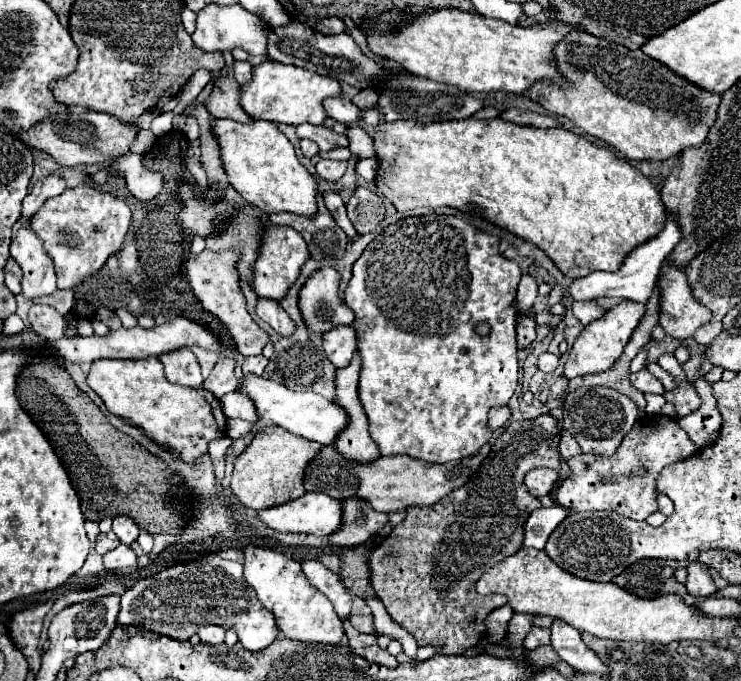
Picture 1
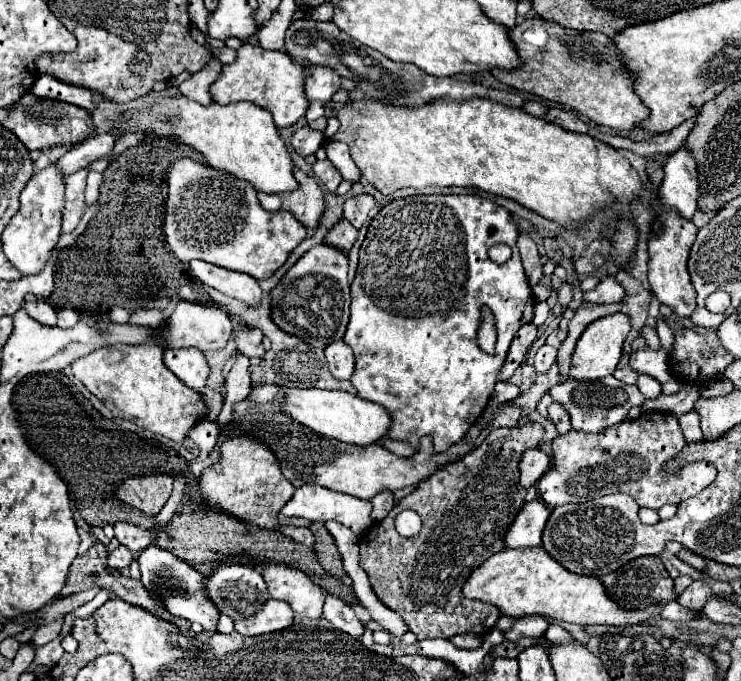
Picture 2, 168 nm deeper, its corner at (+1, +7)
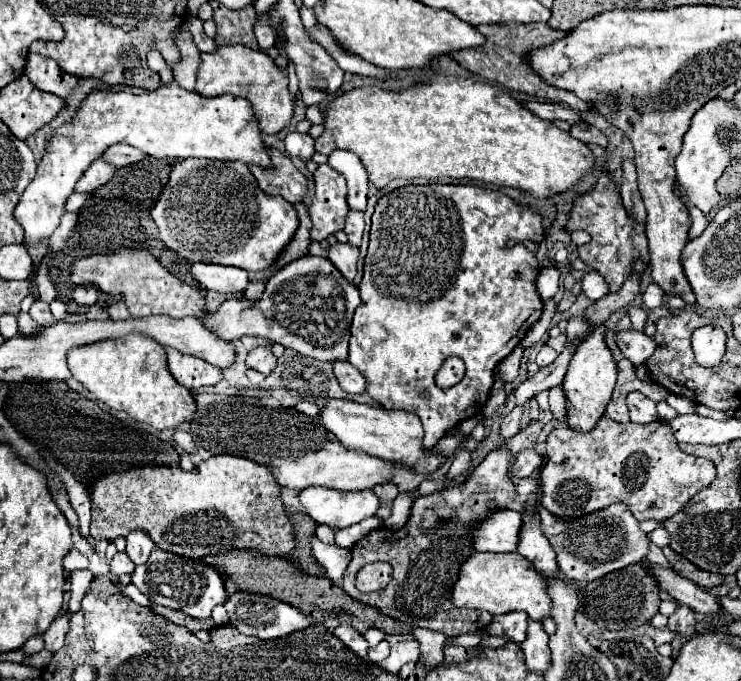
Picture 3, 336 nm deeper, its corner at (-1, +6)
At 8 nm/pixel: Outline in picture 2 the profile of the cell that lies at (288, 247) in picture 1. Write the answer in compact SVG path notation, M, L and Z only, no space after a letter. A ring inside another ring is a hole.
M179 158L169 168L167 184L169 192L165 200L165 242L169 244L171 252L183 262L199 258L227 270L245 272L255 280L267 280L285 264L293 248L297 248L305 240L307 230L289 212L263 210L249 182L223 174L217 168L199 164L191 158Z

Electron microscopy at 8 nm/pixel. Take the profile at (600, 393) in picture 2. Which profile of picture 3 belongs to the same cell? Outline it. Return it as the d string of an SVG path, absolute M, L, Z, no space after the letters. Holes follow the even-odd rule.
M629 393L627 395L627 405L629 407L629 417L633 423L647 425L657 421L657 407L651 399L647 399L643 393Z

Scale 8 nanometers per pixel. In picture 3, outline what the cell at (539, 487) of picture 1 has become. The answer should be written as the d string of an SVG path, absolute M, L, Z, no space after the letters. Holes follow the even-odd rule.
M523 449L515 457L513 473L515 473L515 477L529 477L537 467L541 467L541 463L543 463L543 459L535 449Z

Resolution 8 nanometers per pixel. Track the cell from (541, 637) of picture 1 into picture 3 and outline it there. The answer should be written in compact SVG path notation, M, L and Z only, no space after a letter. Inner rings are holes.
M515 611L515 613L507 613L507 615L495 615L491 625L487 627L487 631L491 635L505 635L515 643L521 643L525 639L527 633L527 613L523 611Z

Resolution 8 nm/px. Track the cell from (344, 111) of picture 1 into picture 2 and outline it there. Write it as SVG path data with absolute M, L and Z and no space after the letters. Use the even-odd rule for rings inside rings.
M309 66L311 74L305 82L305 94L309 100L321 100L321 102L331 102L333 94L341 88L341 80L339 76L329 70L329 68L321 68L321 66Z

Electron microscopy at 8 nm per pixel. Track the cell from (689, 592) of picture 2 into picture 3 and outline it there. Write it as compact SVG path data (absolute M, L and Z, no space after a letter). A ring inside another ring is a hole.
M679 605L677 611L669 617L667 627L675 633L675 637L689 639L695 633L695 611L687 605Z

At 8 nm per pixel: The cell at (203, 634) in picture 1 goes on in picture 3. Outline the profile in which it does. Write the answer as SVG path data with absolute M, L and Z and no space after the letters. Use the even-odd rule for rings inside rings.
M153 549L149 555L149 561L145 565L139 565L133 571L131 583L141 593L149 595L157 605L185 611L187 615L197 619L207 619L215 605L227 601L225 583L217 569L213 569L201 559L187 559L161 549Z

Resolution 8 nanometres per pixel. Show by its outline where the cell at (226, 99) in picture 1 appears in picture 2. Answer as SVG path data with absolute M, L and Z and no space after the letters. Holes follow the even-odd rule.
M211 60L203 70L199 70L197 74L193 74L187 82L183 82L179 86L181 94L187 96L193 102L203 104L203 106L213 104L215 100L213 100L213 96L209 96L209 88L211 88L213 80L217 76L221 76L221 68L223 68L223 64L219 60Z

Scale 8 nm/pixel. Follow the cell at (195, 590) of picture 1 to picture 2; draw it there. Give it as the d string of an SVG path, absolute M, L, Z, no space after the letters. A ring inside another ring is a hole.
M221 564L219 568L213 570L211 576L205 578L205 594L217 606L219 612L225 612L233 620L235 630L243 636L269 634L269 632L289 628L293 624L295 612L289 608L289 604L269 596L263 576L251 566Z

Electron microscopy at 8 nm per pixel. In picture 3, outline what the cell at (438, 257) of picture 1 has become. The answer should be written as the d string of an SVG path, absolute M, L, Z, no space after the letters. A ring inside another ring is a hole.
M433 183L433 185L405 185L399 189L393 189L391 193L385 193L373 211L373 223L371 223L371 241L369 241L369 251L365 257L365 275L363 281L359 285L359 293L361 293L361 305L355 311L353 317L353 325L351 325L351 341L349 341L349 363L353 367L357 367L361 371L361 375L367 381L367 393L385 409L401 409L401 411L409 411L415 413L425 429L425 447L433 447L441 437L447 435L449 429L453 429L455 425L459 425L461 421L473 417L477 411L481 411L481 407L485 405L487 397L489 397L489 389L493 385L493 371L497 367L499 361L503 361L521 341L521 327L525 325L525 333L529 331L527 321L529 317L535 313L535 307L543 307L543 301L539 297L537 291L537 275L539 275L539 263L535 259L535 255L523 247L523 245L515 245L515 247L507 247L505 243L509 239L531 239L533 243L541 243L545 241L547 231L543 229L541 223L541 215L535 213L529 207L521 207L517 205L511 197L499 193L499 191L489 191L483 187L475 187L475 185L443 185L443 183ZM457 355L465 361L465 377L449 389L441 389L435 385L435 373L441 367L441 363L451 357Z

